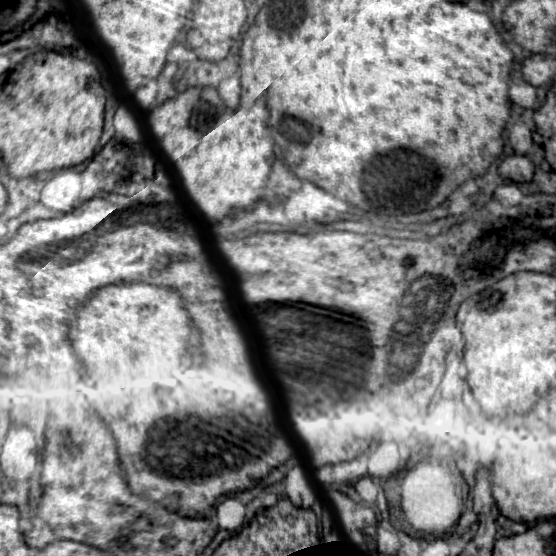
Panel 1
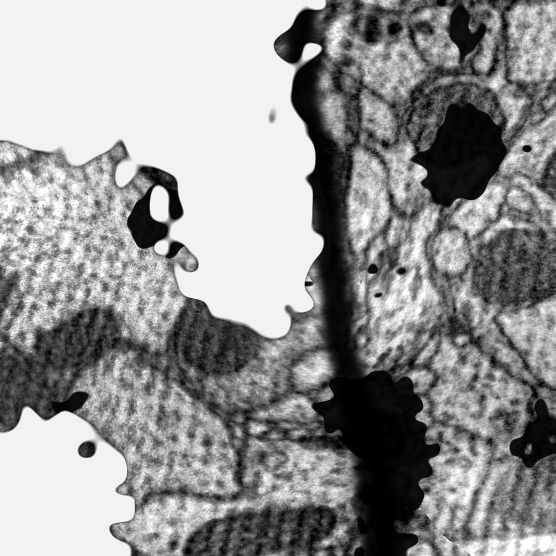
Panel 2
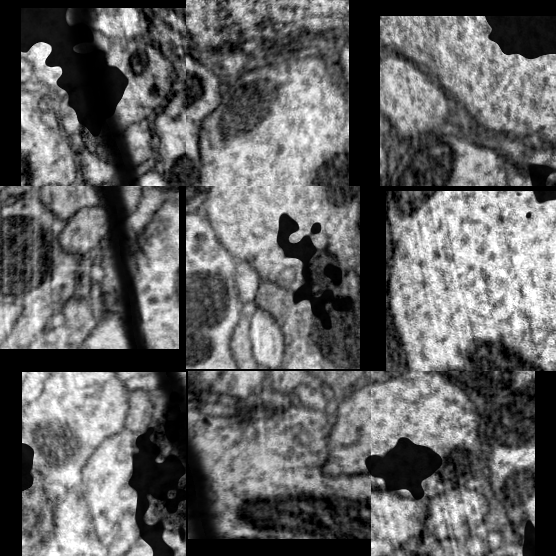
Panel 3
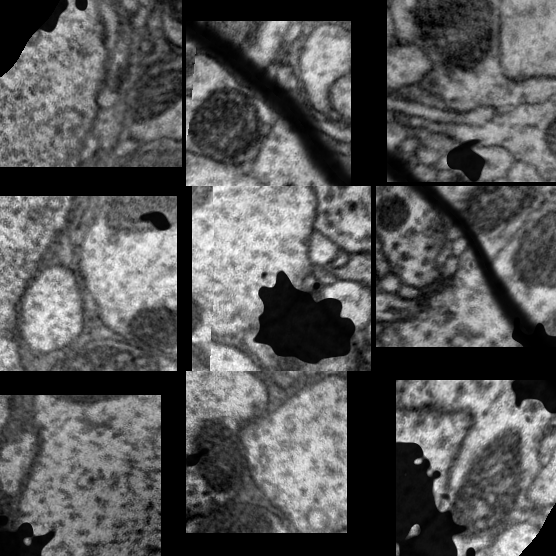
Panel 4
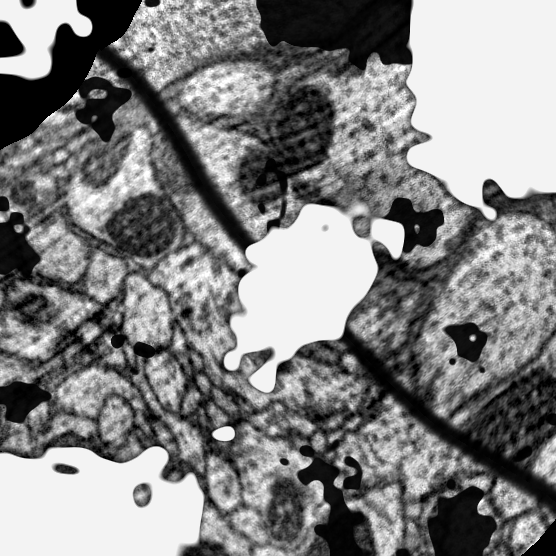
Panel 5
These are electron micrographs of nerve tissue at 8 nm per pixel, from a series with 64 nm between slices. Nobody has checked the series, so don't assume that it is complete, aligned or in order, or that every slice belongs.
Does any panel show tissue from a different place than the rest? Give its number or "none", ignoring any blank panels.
1

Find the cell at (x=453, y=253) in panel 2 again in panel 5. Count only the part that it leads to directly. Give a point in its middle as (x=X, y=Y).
(x=116, y=420)

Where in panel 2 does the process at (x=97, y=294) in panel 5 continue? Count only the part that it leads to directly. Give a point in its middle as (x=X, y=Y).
(x=379, y=116)

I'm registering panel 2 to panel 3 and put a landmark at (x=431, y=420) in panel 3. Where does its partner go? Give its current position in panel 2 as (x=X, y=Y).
(x=114, y=410)

